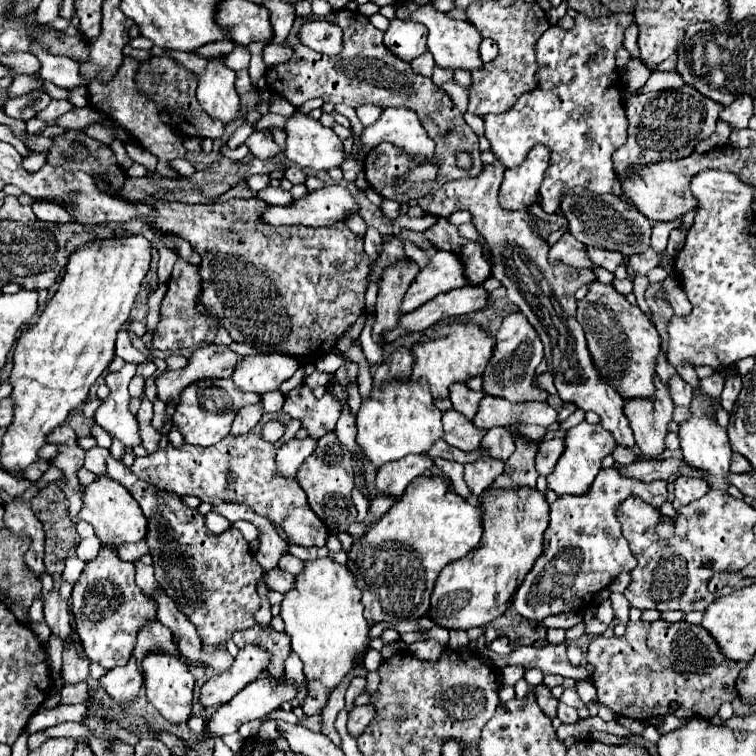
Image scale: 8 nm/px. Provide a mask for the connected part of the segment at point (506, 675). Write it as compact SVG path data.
M505 666L499 670L499 680L503 686L515 686L515 682L523 678L523 672L523 666Z

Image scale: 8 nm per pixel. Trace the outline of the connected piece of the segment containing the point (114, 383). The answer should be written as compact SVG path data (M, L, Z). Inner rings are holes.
M125 364L119 372L109 372L105 382L111 388L111 394L95 412L95 424L107 430L113 438L123 442L127 448L141 446L141 434L139 434L139 422L137 416L129 412L129 392L127 386L131 378L135 376L137 366Z

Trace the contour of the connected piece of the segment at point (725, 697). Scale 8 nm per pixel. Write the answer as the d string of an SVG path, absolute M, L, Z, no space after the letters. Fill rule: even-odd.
M629 622L623 636L597 636L589 644L587 662L595 666L595 688L597 698L601 704L609 706L617 716L627 716L635 720L649 720L663 714L669 714L669 702L677 702L679 710L675 716L689 718L691 714L701 714L705 718L713 718L723 702L733 702L737 698L735 680L739 670L745 666L743 662L729 662L725 654L721 654L721 648L717 646L715 638L701 628L699 624L689 622Z

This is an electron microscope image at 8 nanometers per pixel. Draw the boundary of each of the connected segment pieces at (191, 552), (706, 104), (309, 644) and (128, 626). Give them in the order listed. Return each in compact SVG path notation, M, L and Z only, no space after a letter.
M113 456L107 458L107 474L123 484L139 502L149 522L147 544L153 556L155 578L163 592L175 600L177 608L197 626L203 644L219 644L231 638L235 630L255 626L253 614L261 604L257 580L263 568L251 554L243 534L233 526L223 534L211 534L205 528L205 516L187 508L177 494L157 490L153 484L139 480L123 462L113 460Z
M693 86L629 96L625 102L625 112L629 120L627 142L613 152L617 178L623 180L629 168L657 164L663 160L679 160L693 154L695 146L713 134L721 110L721 104L713 102L711 98L705 98L703 94L697 94Z
M331 558L305 562L305 570L297 574L295 588L287 592L281 602L281 618L307 678L307 696L301 708L307 716L319 714L333 690L355 670L355 660L371 646L369 624L365 622L361 606L361 590L355 586L351 572Z
M107 546L101 548L97 558L89 562L73 586L73 616L75 630L83 644L87 658L103 668L127 666L135 650L135 638L145 622L157 620L157 604L143 596L135 584L135 564L125 562Z

